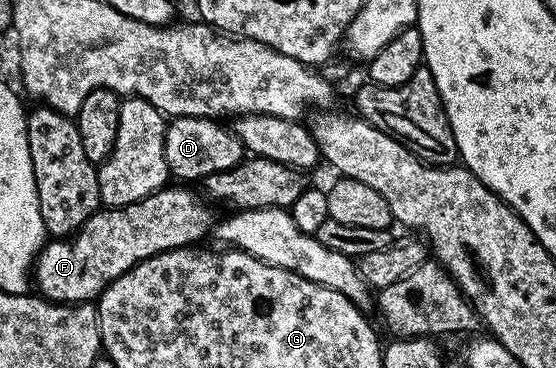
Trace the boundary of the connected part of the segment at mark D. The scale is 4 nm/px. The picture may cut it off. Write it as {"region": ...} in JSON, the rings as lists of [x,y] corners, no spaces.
{"region":[[[173,117],[165,125],[164,139],[166,140],[166,164],[169,175],[173,179],[192,181],[209,178],[212,174],[226,172],[244,161],[246,151],[238,136],[232,133],[227,125],[210,118],[177,118]]]}

